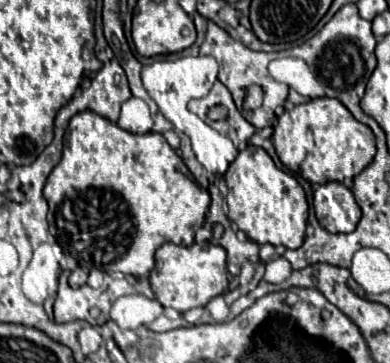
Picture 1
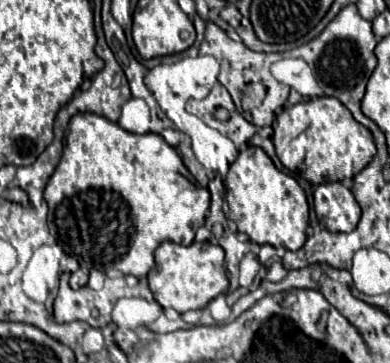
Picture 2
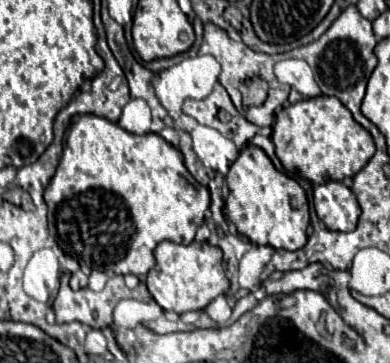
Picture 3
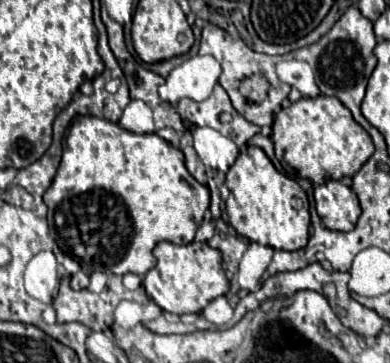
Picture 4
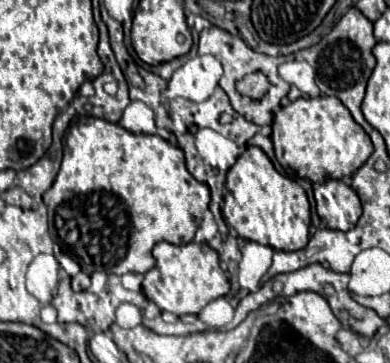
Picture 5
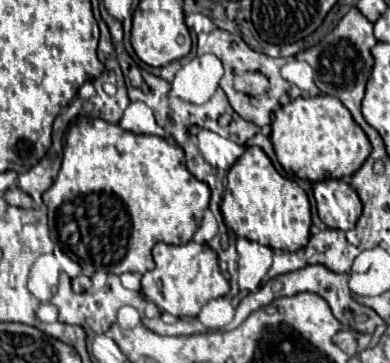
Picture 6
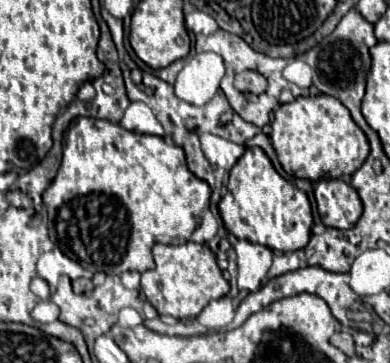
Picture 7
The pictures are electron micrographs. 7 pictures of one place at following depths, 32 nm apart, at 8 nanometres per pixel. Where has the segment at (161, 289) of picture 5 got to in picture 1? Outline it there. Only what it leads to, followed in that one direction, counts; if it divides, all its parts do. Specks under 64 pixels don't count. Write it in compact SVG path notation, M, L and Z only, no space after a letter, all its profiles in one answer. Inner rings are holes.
M172 242L162 244L156 250L156 266L150 272L150 286L156 294L156 300L164 308L174 308L184 314L190 308L206 306L214 296L224 294L228 290L228 272L226 272L226 252L218 244L198 244L178 246Z

